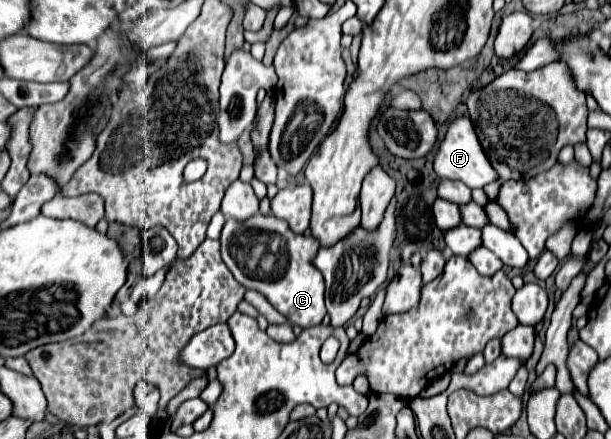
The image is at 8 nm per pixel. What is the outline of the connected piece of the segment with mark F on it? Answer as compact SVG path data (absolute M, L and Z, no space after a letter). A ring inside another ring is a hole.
M457 116L451 120L445 138L439 142L437 154L433 158L433 170L437 172L439 178L449 178L449 180L461 180L463 184L467 184L469 188L483 188L485 184L493 182L497 176L475 136L473 124L467 116Z

